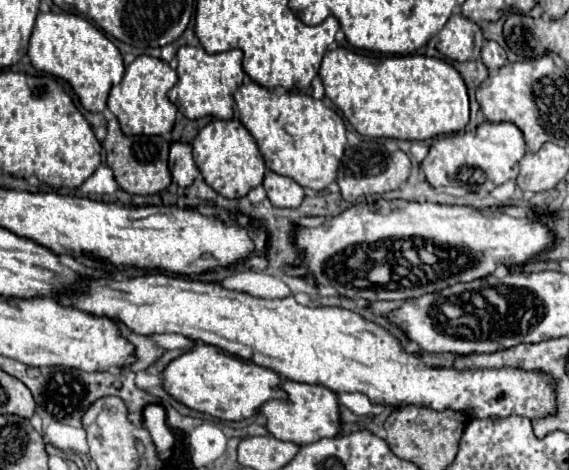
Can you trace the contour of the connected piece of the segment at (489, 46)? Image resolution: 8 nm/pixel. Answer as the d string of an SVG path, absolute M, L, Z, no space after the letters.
M488 40L484 44L484 48L482 48L482 62L486 64L486 68L490 72L494 72L494 70L498 70L506 62L506 52L502 50L502 46L498 42Z

